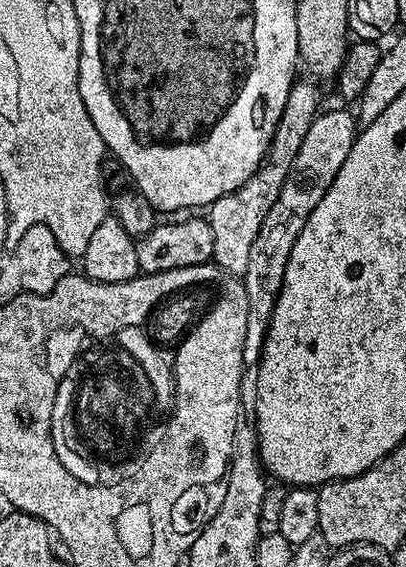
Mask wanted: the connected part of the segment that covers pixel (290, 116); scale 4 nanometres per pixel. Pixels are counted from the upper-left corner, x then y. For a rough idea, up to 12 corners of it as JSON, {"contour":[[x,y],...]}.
{"contour":[[294,80],[261,166],[207,209],[212,264],[244,278],[251,243],[319,112]]}

